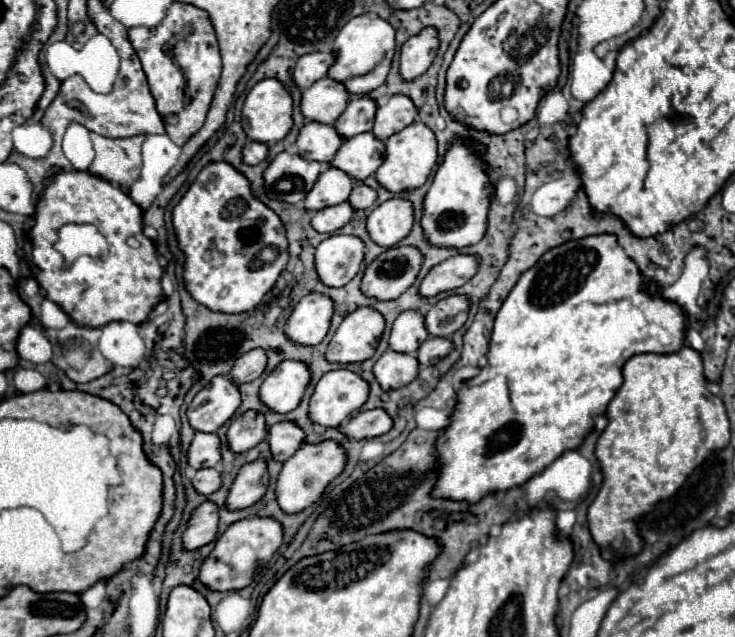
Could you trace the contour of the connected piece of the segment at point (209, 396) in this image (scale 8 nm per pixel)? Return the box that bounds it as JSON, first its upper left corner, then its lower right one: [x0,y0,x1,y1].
[187,377,241,433]

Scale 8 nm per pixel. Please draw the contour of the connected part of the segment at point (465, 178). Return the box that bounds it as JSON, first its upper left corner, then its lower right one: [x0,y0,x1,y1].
[423,141,493,249]

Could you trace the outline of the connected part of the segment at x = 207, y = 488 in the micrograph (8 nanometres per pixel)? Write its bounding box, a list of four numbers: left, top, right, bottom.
[191,469,221,497]

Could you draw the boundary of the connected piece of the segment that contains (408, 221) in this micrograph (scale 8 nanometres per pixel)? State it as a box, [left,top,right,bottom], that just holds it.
[367,199,413,247]

